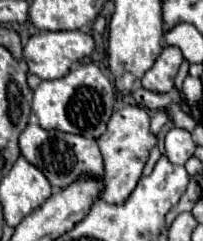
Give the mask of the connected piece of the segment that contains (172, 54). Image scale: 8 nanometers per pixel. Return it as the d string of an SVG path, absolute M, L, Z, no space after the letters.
M163 47L153 67L141 77L141 85L155 93L167 93L173 89L173 79L181 67L183 55L177 47Z

